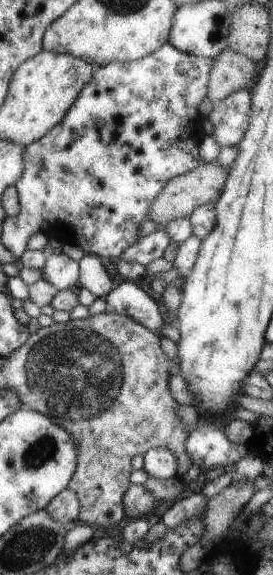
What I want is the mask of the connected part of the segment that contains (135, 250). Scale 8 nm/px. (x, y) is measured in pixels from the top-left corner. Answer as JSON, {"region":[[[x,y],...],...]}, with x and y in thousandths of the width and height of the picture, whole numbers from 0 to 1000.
{"region":[[[586,395],[542,409],[516,410],[498,423],[462,431],[436,449],[538,463],[557,452],[597,447],[601,435],[623,419],[623,410],[601,402],[601,397]]]}

